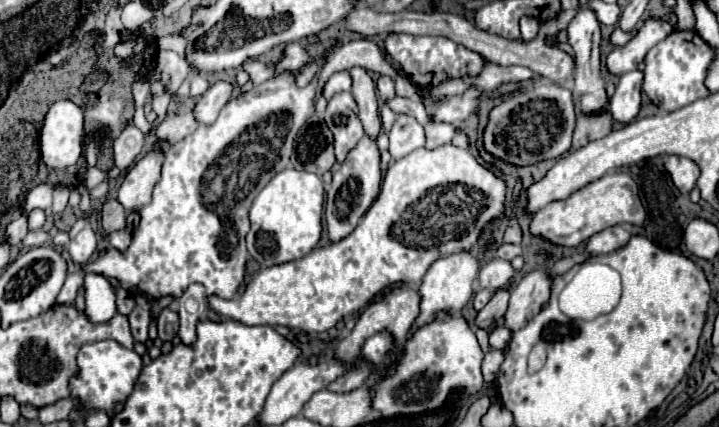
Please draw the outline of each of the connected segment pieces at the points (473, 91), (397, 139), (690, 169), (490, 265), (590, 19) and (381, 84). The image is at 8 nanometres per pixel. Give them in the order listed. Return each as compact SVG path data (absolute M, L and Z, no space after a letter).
M470 87L462 95L450 97L444 103L434 102L430 98L424 98L423 103L434 121L458 123L468 119L476 111L480 99L482 99L482 89Z
M396 115L396 121L390 131L392 157L402 159L418 147L424 147L424 127L408 115Z
M680 155L666 157L666 171L672 175L672 181L680 193L690 193L700 175L698 165L692 159L680 157Z
M492 259L488 261L482 269L480 269L480 287L482 289L490 289L490 291L498 291L510 285L514 277L514 269L508 261L504 259Z
M578 9L574 19L568 23L568 43L574 51L574 103L578 111L584 113L600 113L606 107L606 91L604 81L600 77L600 23L596 19L596 13L590 9Z
M380 77L378 81L376 81L376 87L378 87L378 97L380 97L380 101L388 101L388 99L392 99L394 97L394 81L392 81L392 77Z

